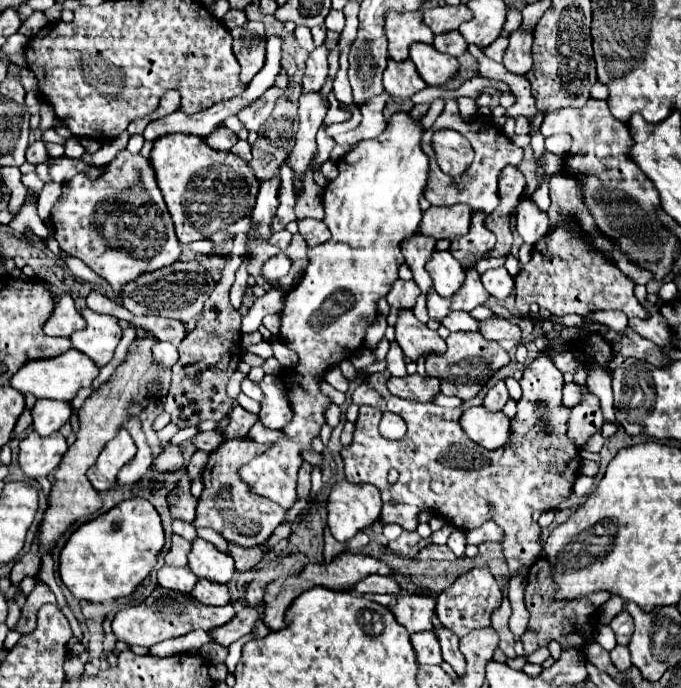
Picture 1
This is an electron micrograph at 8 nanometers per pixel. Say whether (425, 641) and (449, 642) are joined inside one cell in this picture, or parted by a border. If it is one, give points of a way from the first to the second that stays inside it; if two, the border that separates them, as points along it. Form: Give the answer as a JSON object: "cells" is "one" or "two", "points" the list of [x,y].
{"cells":"two","points":[[433,631],[433,633],[436,635],[437,641],[440,643],[443,661]]}

